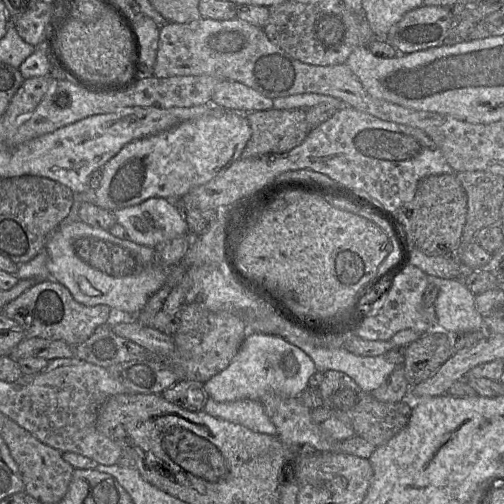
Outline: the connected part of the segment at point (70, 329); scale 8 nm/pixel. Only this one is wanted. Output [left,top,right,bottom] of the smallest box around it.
[2,278,115,346]

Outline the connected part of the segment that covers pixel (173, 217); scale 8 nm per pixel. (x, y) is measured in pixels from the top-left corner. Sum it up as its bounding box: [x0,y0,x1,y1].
[113,198,190,249]

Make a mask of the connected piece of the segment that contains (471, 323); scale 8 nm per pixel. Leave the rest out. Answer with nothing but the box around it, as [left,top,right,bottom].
[428,275,486,333]

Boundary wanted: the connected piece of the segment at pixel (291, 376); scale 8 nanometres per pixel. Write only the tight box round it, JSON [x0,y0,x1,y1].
[204,331,316,402]

